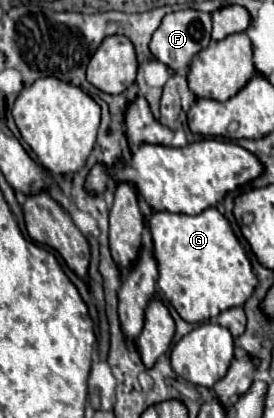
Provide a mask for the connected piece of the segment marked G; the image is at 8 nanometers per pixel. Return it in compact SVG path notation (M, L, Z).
M208 207L198 215L156 211L150 217L148 227L160 271L158 287L184 321L210 321L230 307L244 305L252 295L258 279L254 279L250 259L230 223L216 207Z

